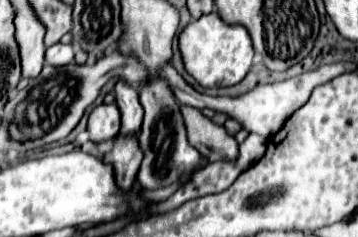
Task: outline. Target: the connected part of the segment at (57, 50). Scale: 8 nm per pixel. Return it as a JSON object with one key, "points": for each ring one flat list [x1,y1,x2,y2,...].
{"points":[[56,43,52,47,46,49,46,63,54,65,54,67,62,67,74,61,74,49,72,45,64,45,64,43]]}

